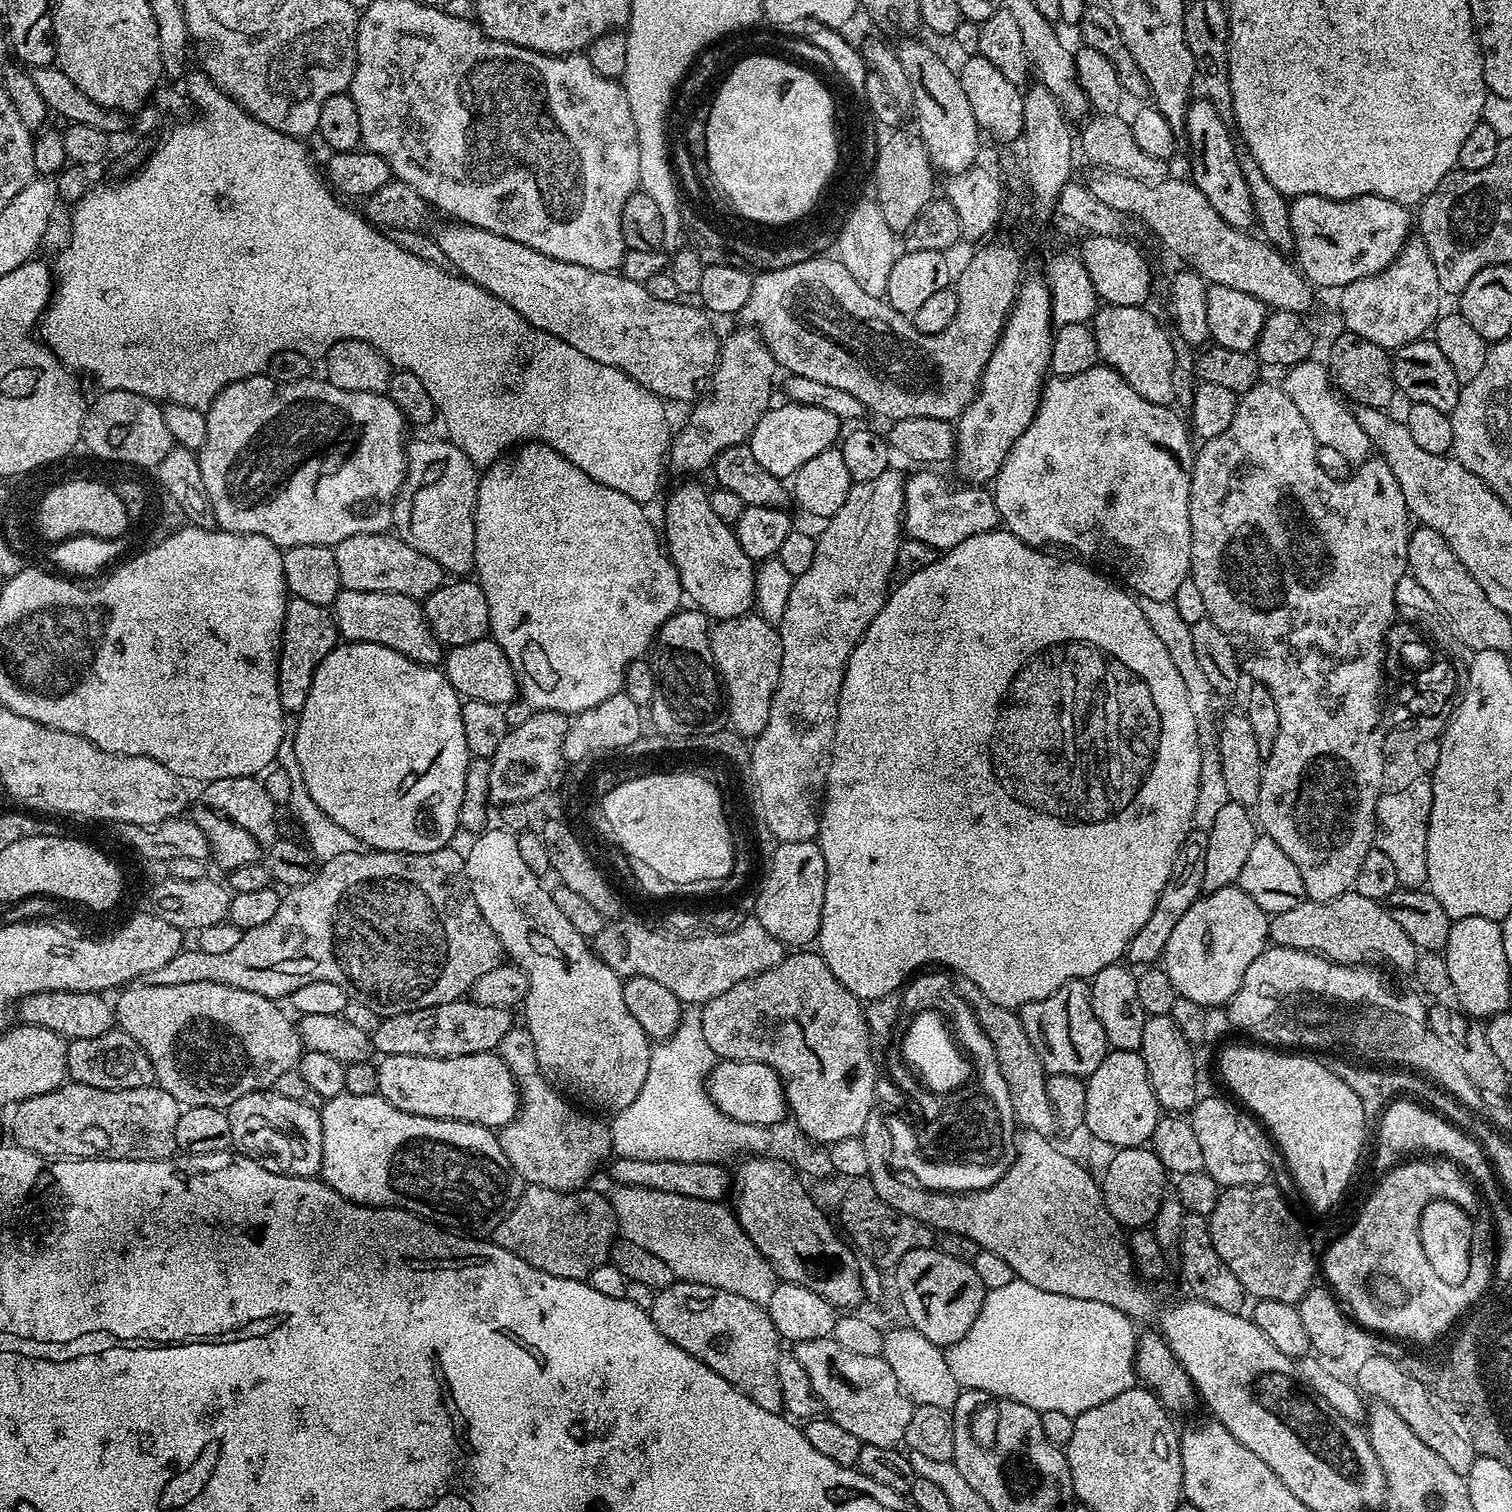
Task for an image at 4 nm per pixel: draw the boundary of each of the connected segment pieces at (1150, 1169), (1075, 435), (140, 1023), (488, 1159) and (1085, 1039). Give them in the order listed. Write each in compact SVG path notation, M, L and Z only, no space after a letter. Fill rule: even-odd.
M1151 1147L1122 1148L1111 1153L1112 1161L1102 1176L1102 1191L1104 1205L1108 1208L1108 1215L1117 1225L1128 1228L1140 1228L1151 1225L1155 1221L1160 1209L1160 1202L1166 1195L1164 1178L1166 1171L1162 1162Z
M1095 366L1073 376L1053 375L1045 383L1044 395L1040 397L1040 409L1036 411L1035 418L1018 438L1018 442L1014 442L1006 462L995 478L994 499L999 519L1003 523L1004 520L1008 523L1005 524L1007 531L1013 532L1019 540L1026 542L1032 548L1043 549L1048 546L1044 544L1061 544L1064 548L1073 548L1080 555L1077 557L1083 558L1085 561L1095 562L1097 565L1105 564L1105 566L1100 565L1105 569L1113 568L1121 576L1119 579L1137 597L1145 596L1146 598L1175 601L1178 586L1182 586L1182 582L1189 579L1192 567L1192 527L1188 517L1188 499L1192 481L1194 444L1192 448L1191 442L1188 441L1189 429L1186 427L1185 421L1184 424L1180 421L1180 417L1182 417L1181 413L1173 410L1169 405L1155 404L1142 398L1142 394L1138 394L1138 390L1134 390L1134 386L1127 384L1113 368L1107 366Z
M140 982L135 986L125 987L120 994L121 996L114 1000L114 1020L119 1031L134 1038L153 1066L155 1083L162 1090L166 1090L166 1094L174 1094L174 1098L181 1106L190 1108L210 1106L211 1108L227 1109L230 1104L238 1098L242 1098L243 1095L271 1089L276 1085L281 1074L293 1071L299 1065L302 1045L297 1025L293 1021L292 1024L288 1021L289 1013L287 1011L284 1013L279 1008L281 1005L277 1001L267 1000L262 994L250 994L250 990L238 990L234 986L222 986L218 982L185 982L182 986L154 986Z
M346 1091L323 1101L319 1113L322 1128L322 1160L318 1176L343 1200L373 1208L402 1208L406 1212L414 1213L421 1220L427 1220L429 1224L437 1225L445 1230L468 1230L464 1228L472 1228L475 1224L482 1223L504 1200L504 1187L508 1184L510 1169L506 1154L502 1154L497 1133L491 1128L484 1128L480 1124L471 1124L461 1120L439 1120L438 1118L415 1116L409 1112L398 1110L398 1106L386 1102L379 1094L367 1096L366 1094L352 1094Z
M1088 980L1066 982L1054 990L1054 994L1038 1002L1023 1004L1018 1009L1018 1015L1026 1030L1026 1038L1030 1038L1030 1046L1034 1046L1044 1071L1049 1076L1070 1074L1087 1078L1094 1074L1094 1070L1098 1070L1102 1058L1110 1051L1106 1034L1102 1034L1102 1026L1098 1018L1094 1018Z

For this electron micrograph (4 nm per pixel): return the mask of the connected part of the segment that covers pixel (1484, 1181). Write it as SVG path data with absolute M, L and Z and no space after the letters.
M1397 1098L1386 1104L1385 1108L1381 1111L1383 1114L1378 1126L1378 1142L1376 1144L1376 1152L1372 1162L1375 1170L1377 1171L1376 1173L1380 1174L1387 1171L1388 1168L1395 1165L1396 1159L1399 1158L1415 1154L1441 1156L1451 1160L1452 1163L1459 1165L1479 1188L1487 1207L1490 1209L1490 1212L1498 1212L1498 1205L1500 1205L1501 1202L1496 1202L1497 1194L1494 1194L1494 1190L1496 1187L1500 1186L1500 1183L1491 1165L1491 1161L1488 1159L1487 1153L1475 1139L1464 1132L1464 1130L1458 1127L1453 1121L1449 1120L1448 1122L1446 1120L1448 1118L1444 1117L1441 1113L1438 1113L1426 1106L1424 1108L1418 1103L1420 1102L1410 1098Z

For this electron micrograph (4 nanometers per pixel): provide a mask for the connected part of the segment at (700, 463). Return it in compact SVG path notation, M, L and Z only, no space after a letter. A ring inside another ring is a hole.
M748 326L720 340L720 354L710 373L712 389L697 406L688 425L670 440L672 464L680 472L711 469L718 454L735 444L742 444L752 435L754 426L768 411L772 400L772 379L778 373L776 360L770 354L760 333Z

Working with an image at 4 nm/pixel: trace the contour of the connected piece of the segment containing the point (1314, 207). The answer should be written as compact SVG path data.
M1306 194L1305 196L1297 196L1291 201L1288 213L1290 214L1290 226L1292 227L1292 235L1294 237L1294 253L1296 252L1295 263L1298 265L1299 271L1302 273L1305 280L1313 285L1321 284L1324 288L1333 288L1339 290L1345 288L1350 282L1361 280L1364 276L1373 276L1378 274L1386 266L1390 266L1390 262L1394 262L1394 258L1402 250L1402 246L1410 239L1408 227L1413 227L1414 220L1408 217L1409 209L1403 204L1394 202L1393 200L1383 200L1380 196L1355 196L1352 200L1331 200L1325 196L1318 194Z

